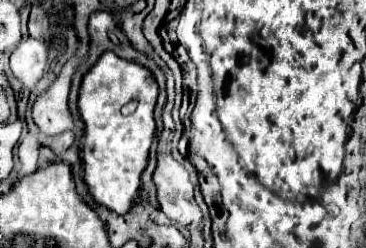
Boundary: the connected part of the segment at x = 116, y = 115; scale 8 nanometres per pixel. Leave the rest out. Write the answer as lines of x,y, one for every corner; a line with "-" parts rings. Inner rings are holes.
113,51
103,53
99,63
95,63
95,67
83,77
81,83
79,111
85,121
83,177
93,199
117,215
123,215
131,209
133,199
141,187
141,173
147,167
149,147
157,131
153,119
157,93
157,81
147,67
125,61
-
125,99
137,99
139,107
136,100
125,105

